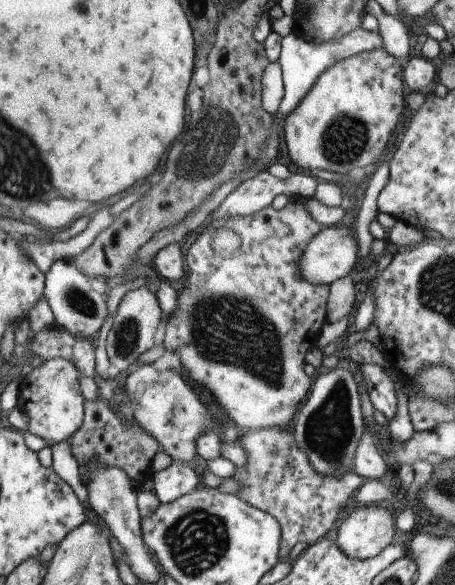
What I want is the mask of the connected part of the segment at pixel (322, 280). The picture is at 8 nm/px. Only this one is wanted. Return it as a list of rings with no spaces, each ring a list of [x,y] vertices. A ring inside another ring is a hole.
[[[353,219],[336,225],[334,229],[322,227],[321,231],[310,239],[310,242],[303,248],[302,254],[297,260],[297,273],[302,280],[318,286],[330,286],[336,279],[348,276],[352,273],[352,267],[357,257],[357,243],[348,232],[352,228]],[[345,226],[345,228],[343,228]]]

